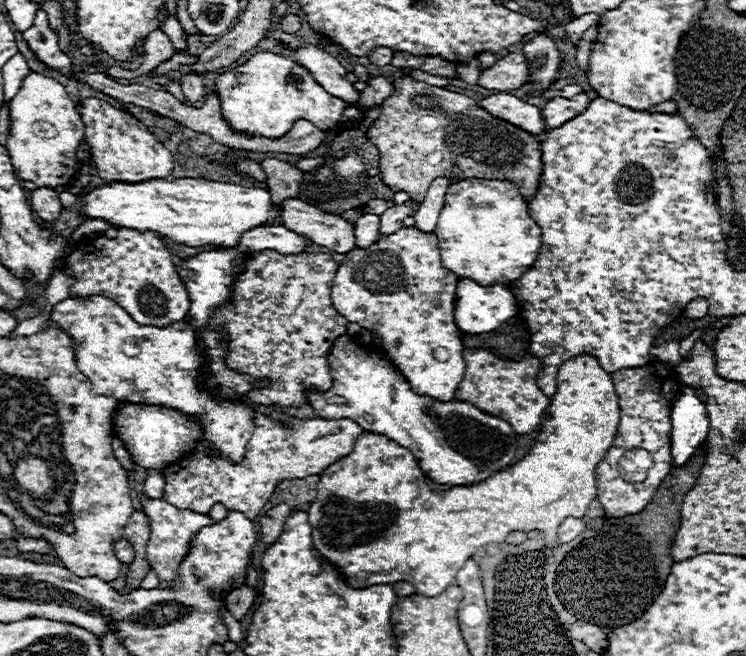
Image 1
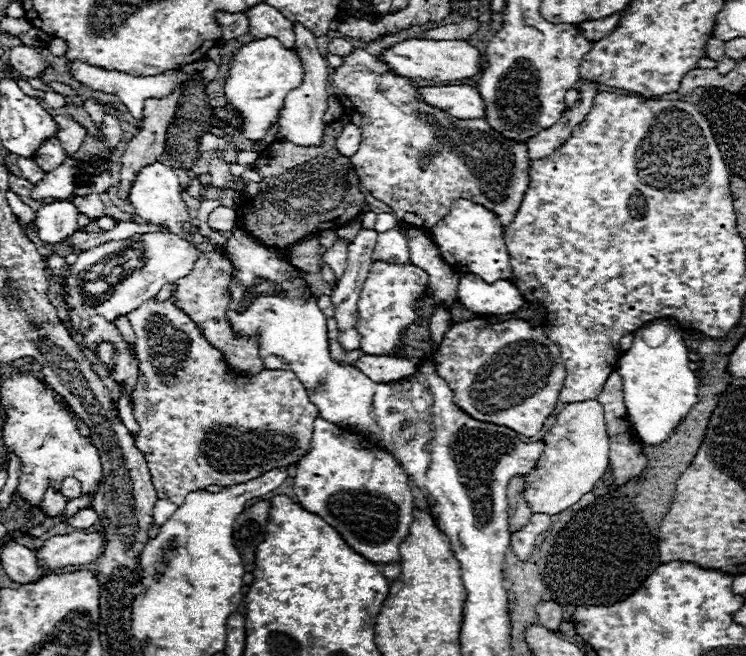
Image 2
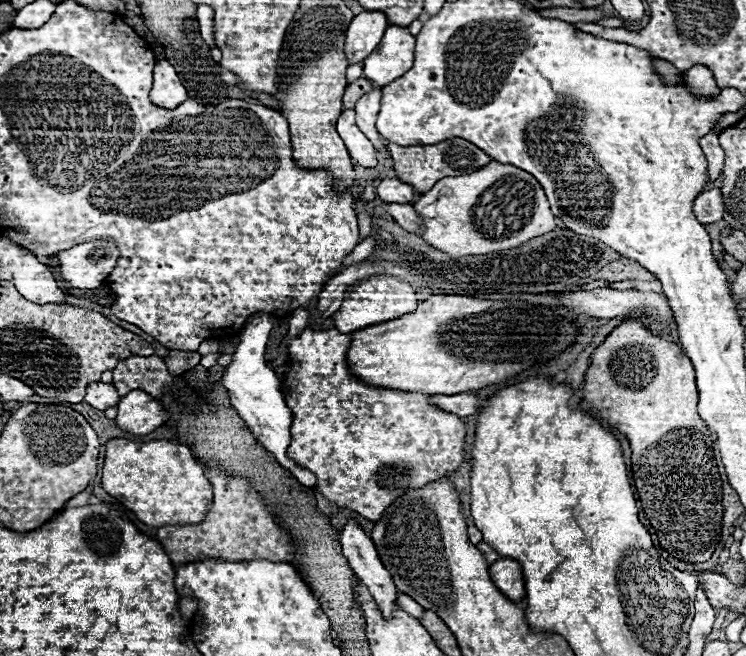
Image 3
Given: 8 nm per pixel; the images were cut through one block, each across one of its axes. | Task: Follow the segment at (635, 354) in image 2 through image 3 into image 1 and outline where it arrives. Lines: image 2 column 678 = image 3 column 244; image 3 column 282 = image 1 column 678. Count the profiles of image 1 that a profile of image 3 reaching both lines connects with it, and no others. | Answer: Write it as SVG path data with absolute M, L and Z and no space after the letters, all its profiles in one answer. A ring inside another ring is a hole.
M682 386L682 392L672 404L672 454L674 464L684 466L708 440L708 412L696 392Z

